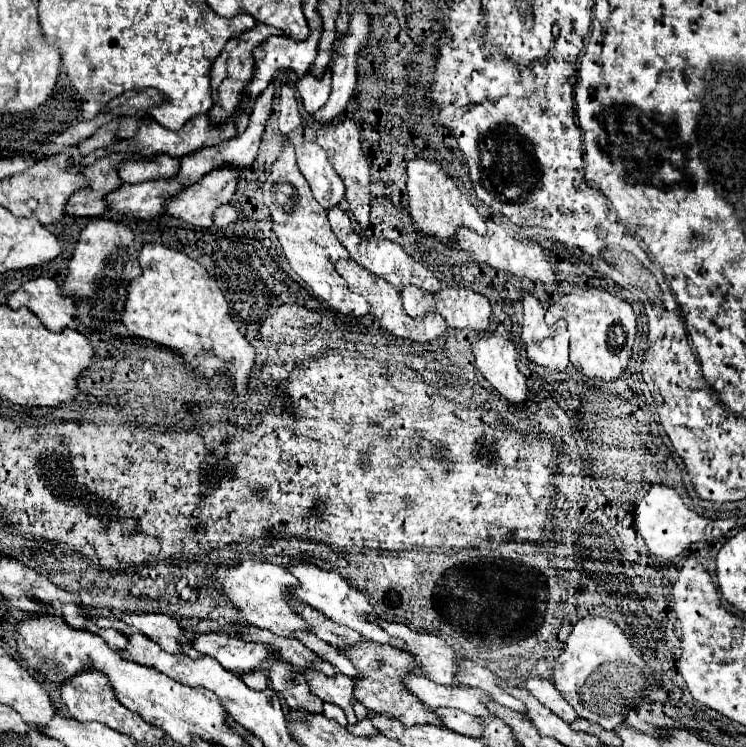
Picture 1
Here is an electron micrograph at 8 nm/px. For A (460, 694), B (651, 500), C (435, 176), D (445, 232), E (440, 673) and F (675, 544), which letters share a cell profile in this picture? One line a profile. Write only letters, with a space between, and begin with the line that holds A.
A
B F
C D
E

